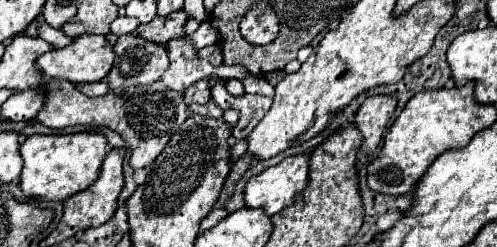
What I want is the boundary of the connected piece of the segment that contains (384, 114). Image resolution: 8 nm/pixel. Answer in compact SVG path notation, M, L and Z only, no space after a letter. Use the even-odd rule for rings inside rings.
M374 95L368 97L354 119L354 125L360 129L362 133L362 147L358 149L358 159L364 159L366 155L370 155L370 151L374 151L380 141L382 141L382 133L392 117L396 109L396 99L388 97L388 95Z

